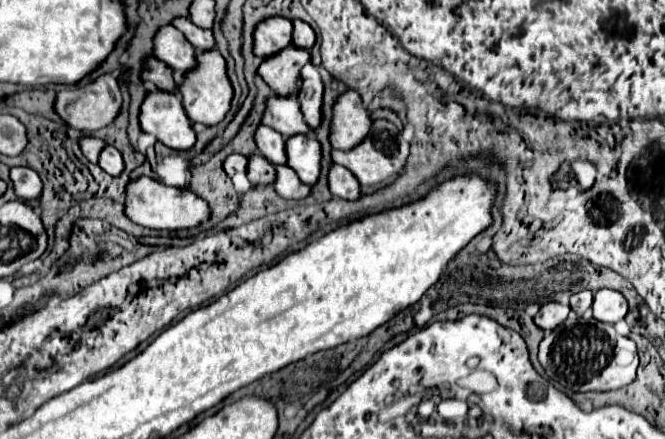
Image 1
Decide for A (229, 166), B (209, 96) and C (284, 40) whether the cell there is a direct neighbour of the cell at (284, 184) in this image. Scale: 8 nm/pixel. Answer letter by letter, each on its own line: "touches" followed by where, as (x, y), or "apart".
A: apart
B: apart
C: apart

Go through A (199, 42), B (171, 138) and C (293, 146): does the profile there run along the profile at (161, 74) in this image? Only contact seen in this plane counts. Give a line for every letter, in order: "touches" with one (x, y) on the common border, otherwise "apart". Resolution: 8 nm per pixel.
A: apart
B: touches (165, 90)
C: apart

